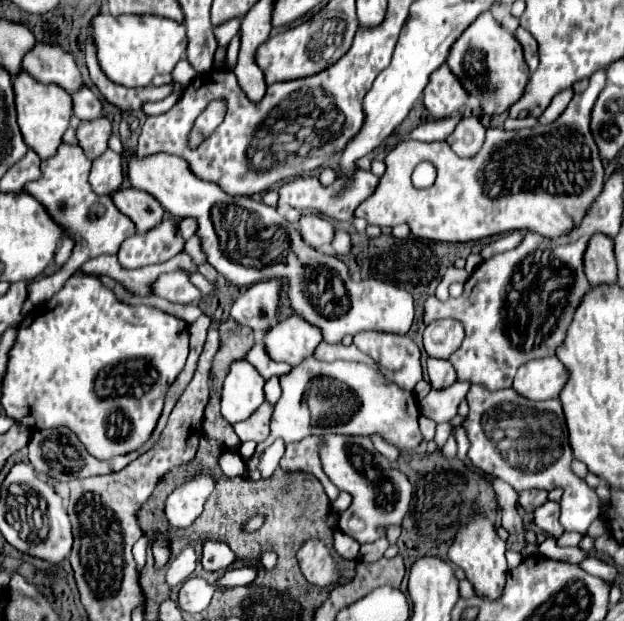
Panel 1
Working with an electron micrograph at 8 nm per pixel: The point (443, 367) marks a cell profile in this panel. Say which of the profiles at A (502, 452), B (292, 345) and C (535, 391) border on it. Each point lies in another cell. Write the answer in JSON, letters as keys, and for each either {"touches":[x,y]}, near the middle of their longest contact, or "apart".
{"A":"apart","B":"apart","C":"apart"}

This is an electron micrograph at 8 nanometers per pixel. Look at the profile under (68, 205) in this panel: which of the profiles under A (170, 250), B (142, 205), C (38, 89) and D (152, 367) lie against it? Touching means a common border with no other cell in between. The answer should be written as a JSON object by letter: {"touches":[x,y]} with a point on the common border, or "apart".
{"A":{"touches":[123,240]},"B":{"touches":[123,213]},"C":{"touches":[54,154]},"D":{"touches":[58,290]}}

